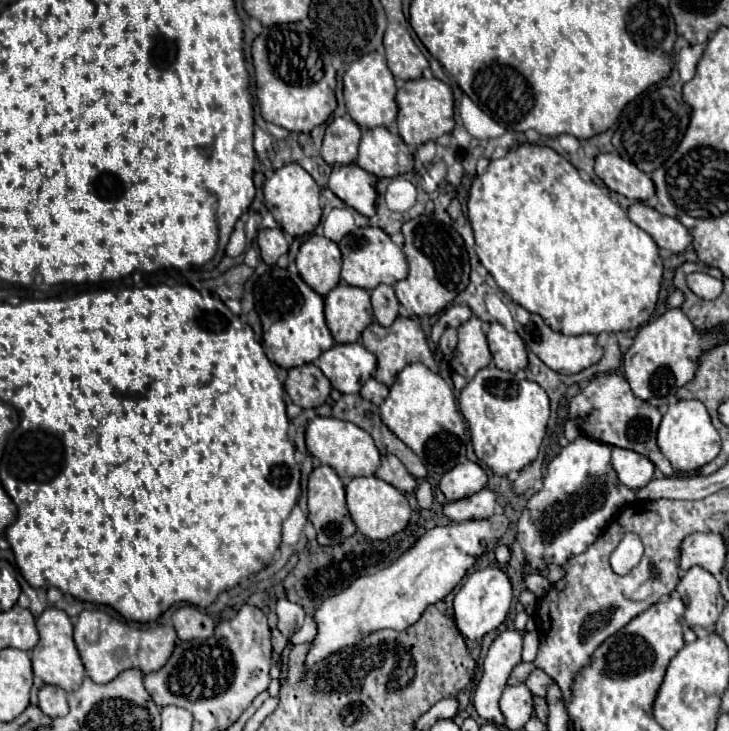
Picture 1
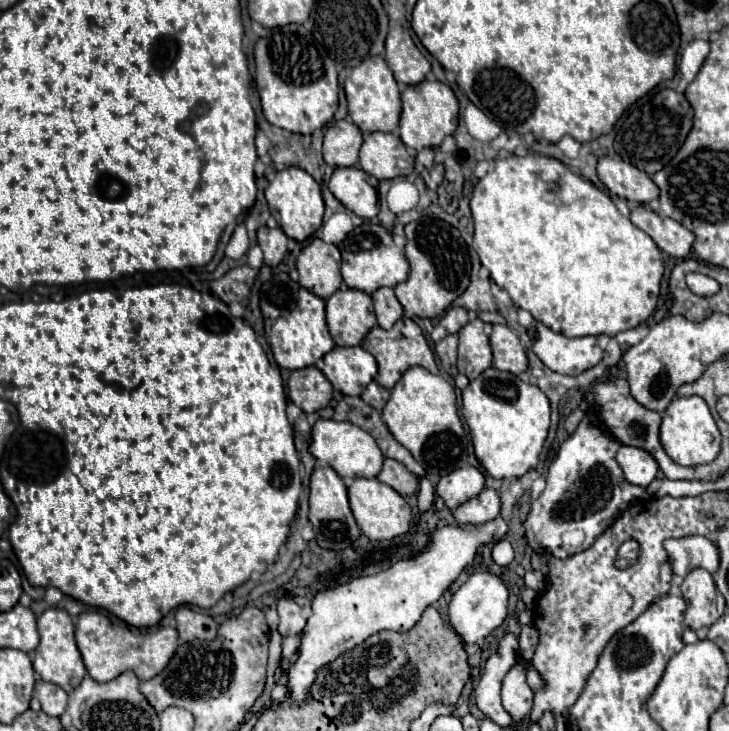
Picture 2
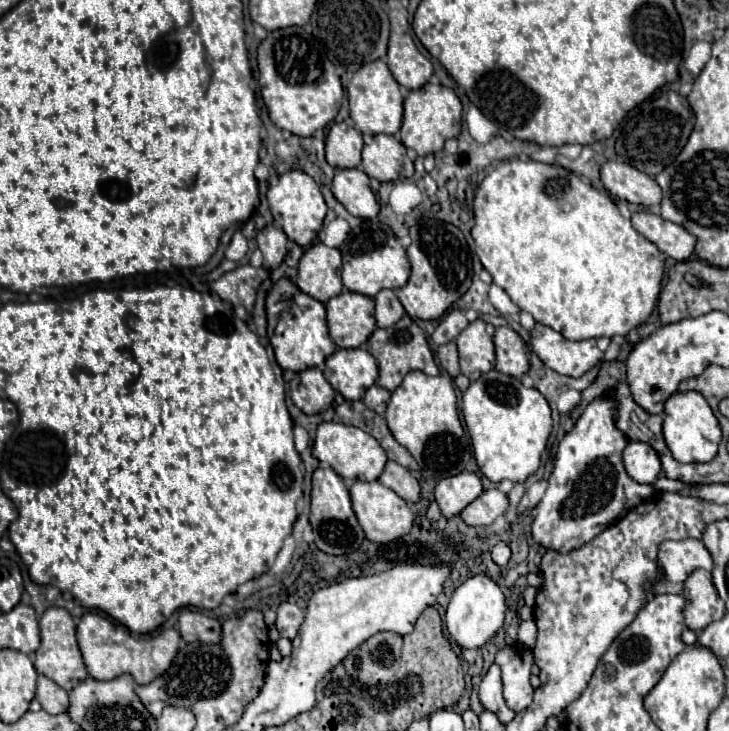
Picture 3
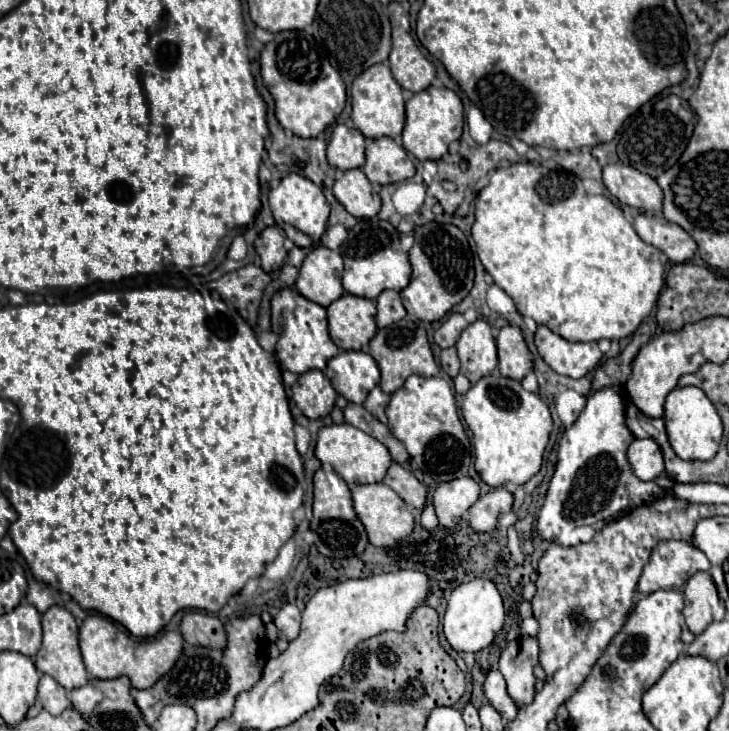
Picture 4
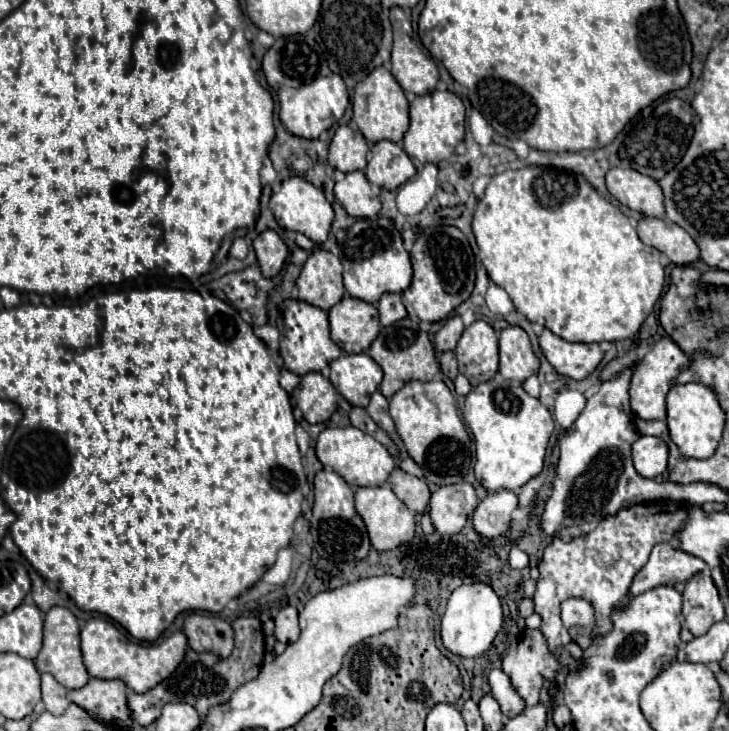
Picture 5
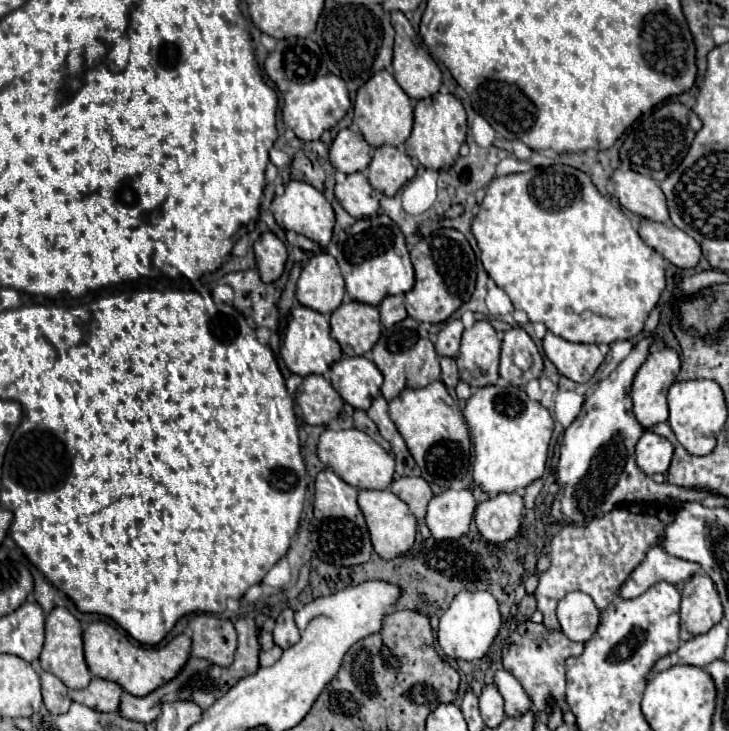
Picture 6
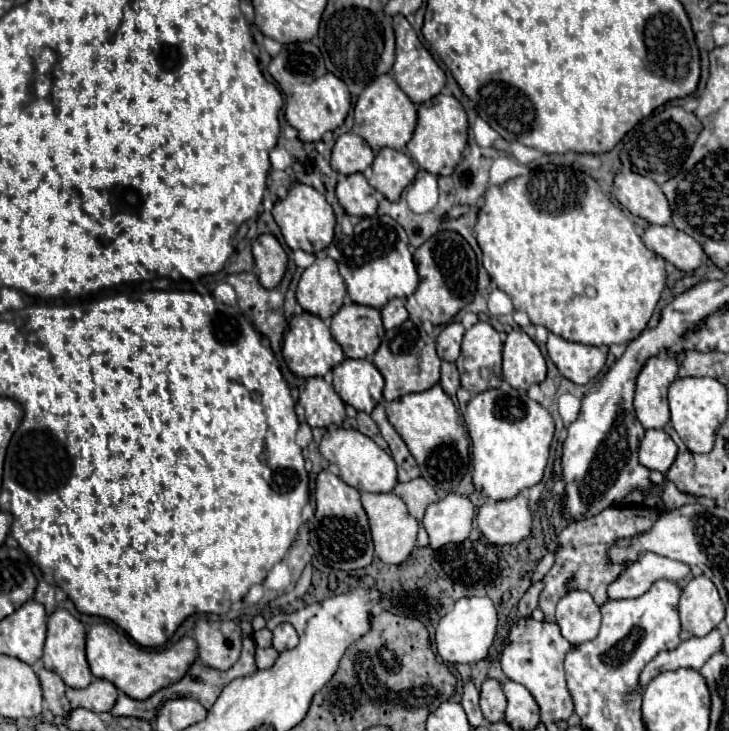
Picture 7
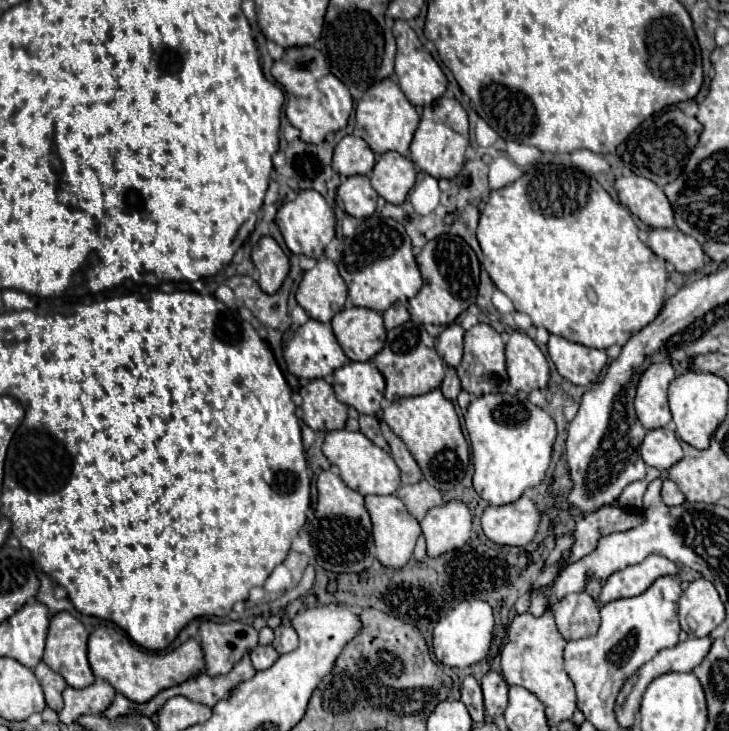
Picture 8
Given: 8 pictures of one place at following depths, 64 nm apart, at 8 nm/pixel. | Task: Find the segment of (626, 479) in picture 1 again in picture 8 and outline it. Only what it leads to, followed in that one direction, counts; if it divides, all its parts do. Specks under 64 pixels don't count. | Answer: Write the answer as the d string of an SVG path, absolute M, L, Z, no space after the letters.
M672 428L648 430L640 446L640 456L646 462L646 466L668 470L682 456L682 448L676 438L676 432Z

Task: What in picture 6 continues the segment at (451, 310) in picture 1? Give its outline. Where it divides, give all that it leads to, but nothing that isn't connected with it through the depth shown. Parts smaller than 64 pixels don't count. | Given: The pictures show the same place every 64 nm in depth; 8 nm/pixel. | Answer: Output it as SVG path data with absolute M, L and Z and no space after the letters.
M450 318L446 326L440 330L436 340L436 352L440 356L456 356L460 348L460 338L464 332L464 324L458 318Z

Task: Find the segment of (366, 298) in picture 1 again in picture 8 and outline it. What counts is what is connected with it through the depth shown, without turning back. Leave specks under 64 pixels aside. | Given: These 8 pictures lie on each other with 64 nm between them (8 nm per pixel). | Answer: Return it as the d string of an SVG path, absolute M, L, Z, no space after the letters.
M342 308L332 318L332 330L350 360L372 360L386 340L382 314L370 308Z

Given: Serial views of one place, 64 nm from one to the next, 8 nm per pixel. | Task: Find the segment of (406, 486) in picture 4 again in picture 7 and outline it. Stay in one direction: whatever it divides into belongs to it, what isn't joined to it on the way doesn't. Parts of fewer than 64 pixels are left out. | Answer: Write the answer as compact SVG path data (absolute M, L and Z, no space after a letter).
M416 478L416 480L410 480L410 482L398 482L392 492L404 500L404 504L408 506L408 512L418 522L424 518L426 506L432 500L438 500L434 488L424 478Z

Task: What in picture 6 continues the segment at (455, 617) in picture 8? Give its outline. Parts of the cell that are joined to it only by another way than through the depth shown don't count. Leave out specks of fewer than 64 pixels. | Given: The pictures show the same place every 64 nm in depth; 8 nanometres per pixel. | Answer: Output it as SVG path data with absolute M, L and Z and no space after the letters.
M464 590L454 596L448 610L440 618L438 644L444 650L444 654L448 654L454 660L468 660L468 662L480 660L488 652L490 644L494 642L494 638L500 630L500 624L502 624L502 618L500 618L498 602L490 592L486 592L486 590L466 592Z

